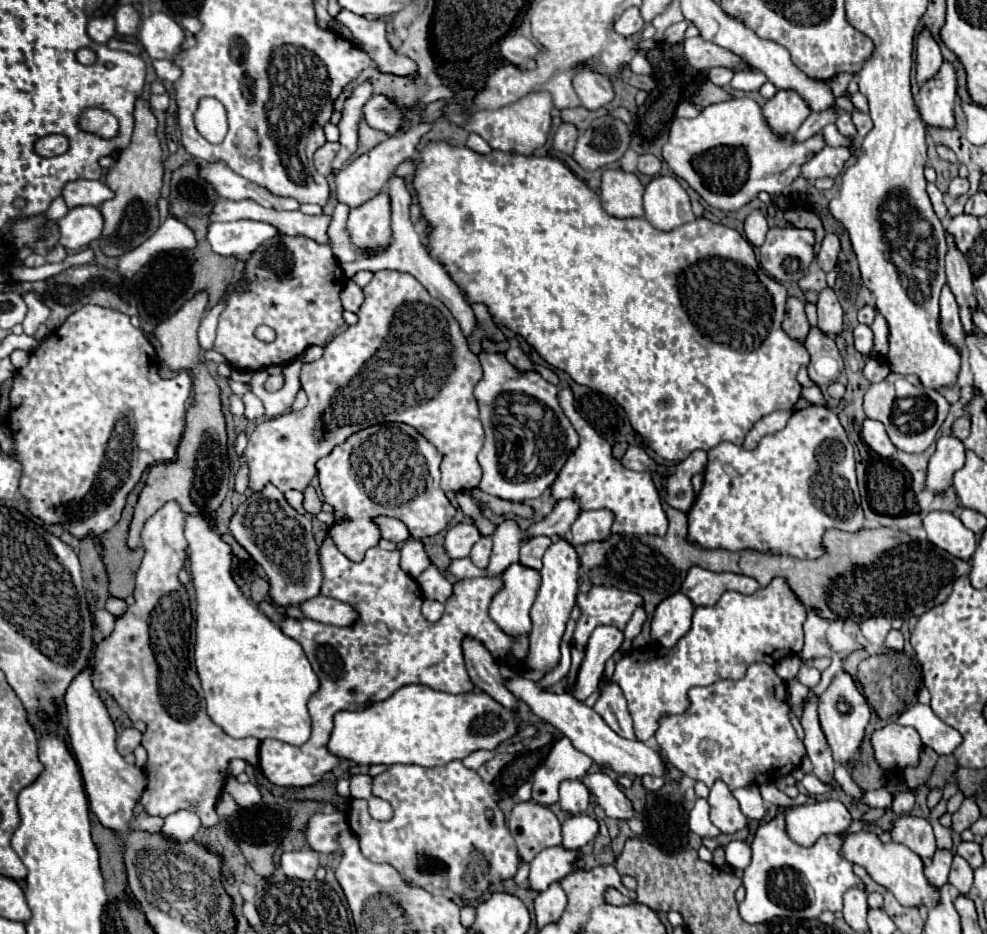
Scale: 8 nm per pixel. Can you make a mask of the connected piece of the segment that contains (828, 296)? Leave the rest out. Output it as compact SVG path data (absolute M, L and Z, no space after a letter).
M823 289L819 291L819 299L817 299L817 317L819 317L819 327L829 333L829 335L837 335L843 327L843 309L837 301L837 295L833 289Z

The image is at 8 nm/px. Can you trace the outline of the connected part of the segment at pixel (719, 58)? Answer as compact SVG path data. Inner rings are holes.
M703 37L685 39L683 47L685 47L687 61L695 69L699 69L699 71L713 69L713 67L729 67L729 69L757 71L747 61L741 61L741 57L737 57L735 53L729 53L729 49L721 49L719 45L713 45L711 41L705 41Z

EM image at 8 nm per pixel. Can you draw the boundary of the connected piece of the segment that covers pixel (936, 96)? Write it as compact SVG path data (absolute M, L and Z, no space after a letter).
M943 61L937 77L931 77L925 81L925 85L919 87L917 105L923 123L935 125L935 127L953 127L953 103L957 89L957 73L953 63Z

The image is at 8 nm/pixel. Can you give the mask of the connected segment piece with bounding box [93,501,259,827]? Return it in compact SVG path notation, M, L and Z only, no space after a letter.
M169 501L169 503L165 503L165 505L145 523L145 529L143 529L143 533L141 533L141 545L143 545L143 549L145 549L145 555L143 555L141 567L139 567L137 577L135 577L135 593L133 593L135 603L117 619L113 633L111 633L109 637L105 637L105 639L97 645L93 685L95 685L95 689L105 689L107 693L111 693L111 695L115 697L117 705L129 715L131 721L143 721L143 723L147 725L147 727L145 727L145 733L143 733L143 741L141 741L141 745L147 749L147 765L143 767L143 771L145 771L147 781L149 781L147 787L145 787L145 791L143 791L143 797L141 797L143 809L145 809L147 813L151 813L151 815L167 817L167 815L171 815L171 813L175 813L175 811L179 811L179 809L193 809L191 803L197 803L197 807L195 807L193 811L201 817L201 823L203 823L205 827L211 827L211 825L215 825L215 823L219 821L219 817L217 817L217 813L215 813L215 803L217 803L217 799L219 799L219 795L221 795L221 791L223 791L223 785L225 785L225 779L227 779L227 765L229 765L229 761L231 761L233 757L243 757L247 763L251 763L251 765L257 767L257 763L259 763L259 741L253 739L253 737L245 737L245 739L229 737L219 725L213 725L211 717L209 717L207 711L205 711L205 697L203 697L203 689L201 689L199 677L197 677L197 673L189 667L189 659L187 659L189 647L187 647L187 645L189 645L189 629L191 629L191 621L193 621L193 617L191 617L191 607L189 607L191 601L189 601L189 593L187 593L185 585L183 585L183 583L179 581L179 577L177 577L179 571L183 569L185 561L187 561L187 553L185 553L185 551L187 551L187 541L185 541L185 537L183 537L183 517L185 517L185 513L183 513L181 507L177 505L177 501Z

